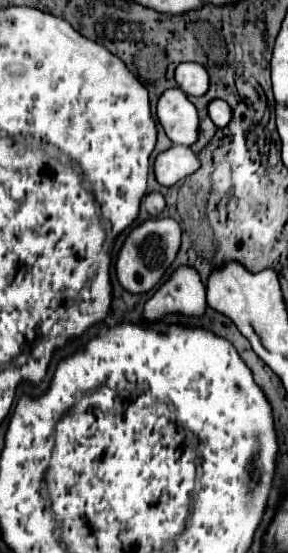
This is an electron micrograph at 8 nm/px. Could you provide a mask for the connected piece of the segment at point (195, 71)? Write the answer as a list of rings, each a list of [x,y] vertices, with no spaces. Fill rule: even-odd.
[[[180,63],[176,69],[176,81],[186,95],[204,95],[210,87],[210,77],[200,63]]]

